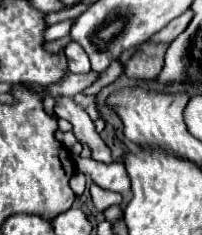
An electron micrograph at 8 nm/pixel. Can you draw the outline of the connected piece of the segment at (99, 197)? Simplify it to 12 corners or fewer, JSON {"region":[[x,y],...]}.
{"region":[[98,184],[90,186],[96,210],[124,204],[124,196],[104,190]]}

